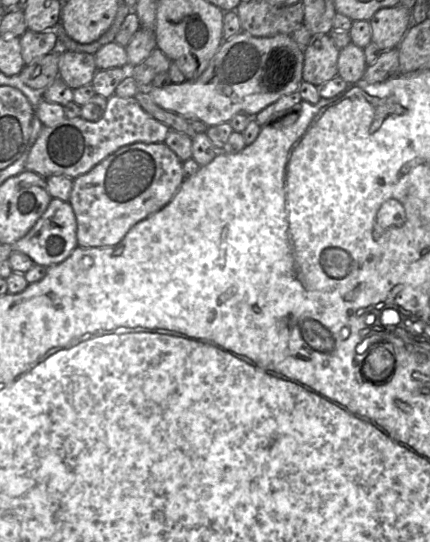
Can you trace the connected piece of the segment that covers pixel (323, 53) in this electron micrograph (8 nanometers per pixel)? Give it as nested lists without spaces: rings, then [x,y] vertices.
[[[312,35],[304,50],[303,81],[318,88],[338,75],[340,50],[330,35]]]

